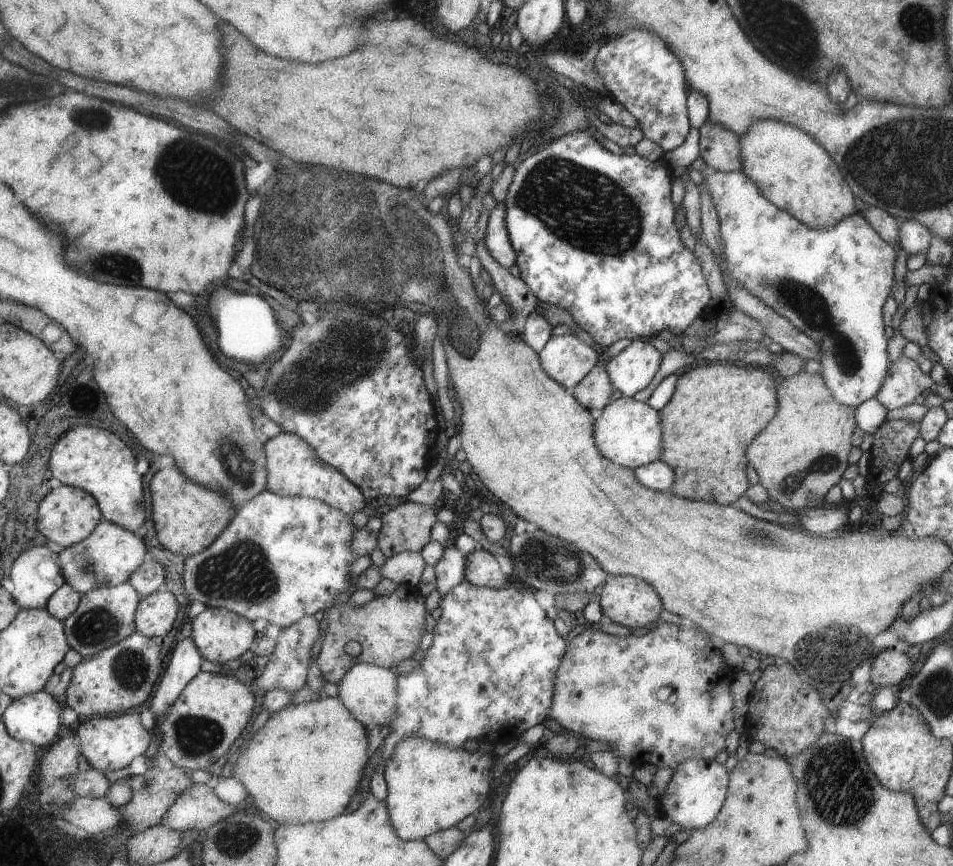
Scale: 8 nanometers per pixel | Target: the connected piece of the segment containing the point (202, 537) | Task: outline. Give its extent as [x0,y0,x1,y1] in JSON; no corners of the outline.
[150,466,236,555]

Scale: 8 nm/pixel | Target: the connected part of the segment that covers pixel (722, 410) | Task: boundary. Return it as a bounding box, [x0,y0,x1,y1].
[658,362,776,505]

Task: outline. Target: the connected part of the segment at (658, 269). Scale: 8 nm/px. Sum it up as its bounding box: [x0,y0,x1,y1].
[504,131,709,347]

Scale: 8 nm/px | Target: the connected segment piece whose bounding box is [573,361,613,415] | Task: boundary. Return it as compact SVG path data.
M597 362L592 370L576 384L573 392L573 396L594 415L607 406L613 389L608 381L605 363Z

